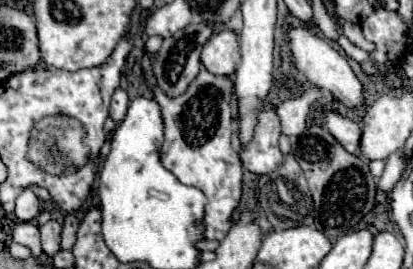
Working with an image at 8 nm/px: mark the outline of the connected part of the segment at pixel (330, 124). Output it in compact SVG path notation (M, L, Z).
M325 106L319 108L323 114L323 124L325 128L339 140L339 144L347 152L359 152L359 138L361 138L361 126L355 124L353 120L341 116L337 110L327 110Z

